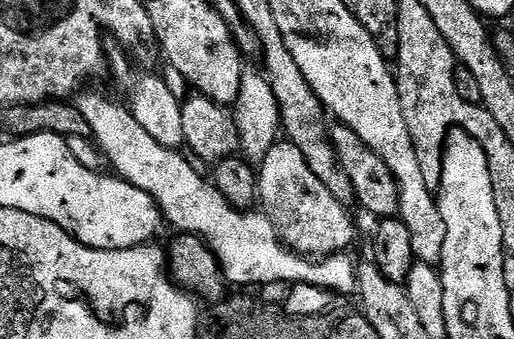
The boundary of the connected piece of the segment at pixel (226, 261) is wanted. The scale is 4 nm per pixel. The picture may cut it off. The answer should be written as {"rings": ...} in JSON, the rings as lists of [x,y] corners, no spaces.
{"rings":[[[85,90],[79,96],[78,106],[89,122],[92,130],[92,139],[97,148],[102,152],[103,158],[112,162],[111,170],[119,178],[125,179],[128,183],[134,184],[138,189],[150,193],[154,201],[160,206],[160,214],[165,220],[168,219],[176,226],[175,230],[189,235],[199,235],[216,255],[216,260],[220,263],[224,271],[224,278],[229,284],[232,283],[284,283],[291,285],[294,283],[305,283],[306,285],[318,285],[326,290],[335,293],[337,296],[353,294],[356,291],[356,269],[357,264],[352,263],[351,254],[341,253],[320,257],[313,261],[311,258],[296,254],[295,251],[284,245],[280,234],[274,229],[274,225],[269,221],[267,215],[256,209],[239,211],[236,207],[230,206],[228,199],[207,178],[204,179],[180,156],[179,150],[163,147],[134,121],[131,110],[127,106],[115,103],[112,99],[107,99],[104,95],[99,95],[96,91]]]}

